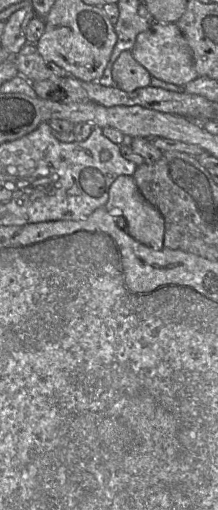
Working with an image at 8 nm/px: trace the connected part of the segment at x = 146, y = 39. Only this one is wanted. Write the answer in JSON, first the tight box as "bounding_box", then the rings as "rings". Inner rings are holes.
{"bounding_box":[130,21,199,86],"rings":[[[153,21],[146,31],[138,34],[130,52],[152,77],[167,83],[184,86],[199,76],[188,42],[176,23]]]}

